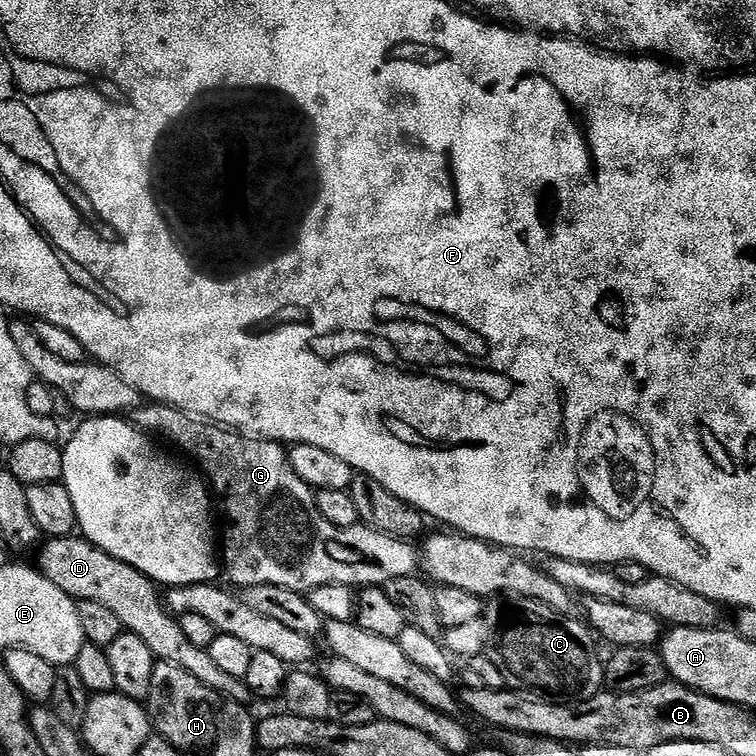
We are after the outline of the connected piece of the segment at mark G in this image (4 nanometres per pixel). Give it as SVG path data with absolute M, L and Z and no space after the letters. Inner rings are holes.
M155 402L145 403L143 406L137 407L135 411L131 413L130 420L141 432L147 432L153 437L159 438L161 441L163 441L162 439L169 440L174 447L181 448L186 455L193 456L193 458L200 463L201 469L199 468L199 471L202 473L203 479L206 481L209 489L218 497L219 523L220 520L224 523L224 532L222 528L222 572L225 577L228 575L229 578L236 583L235 587L237 589L249 588L250 586L278 586L286 590L294 590L295 592L307 594L318 586L330 586L331 584L383 586L394 578L410 576L417 571L418 552L409 541L395 540L392 536L382 534L378 530L368 527L368 525L363 522L350 526L349 528L335 528L334 526L330 526L330 522L326 522L320 517L316 513L316 501L314 499L313 489L309 488L308 484L302 482L302 480L294 474L292 467L289 466L285 445L275 440L258 440L242 436L240 433L233 432L223 426L217 426L211 422L205 422L197 417L191 416L188 412L183 412L181 408L175 408L169 404L158 404Z

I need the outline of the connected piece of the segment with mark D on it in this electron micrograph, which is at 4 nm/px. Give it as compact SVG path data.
M82 536L53 537L39 549L39 552L39 571L62 589L67 596L77 602L94 601L106 606L117 615L125 631L138 634L138 638L142 638L142 642L150 646L157 661L178 666L186 670L186 674L194 674L194 678L198 678L215 692L224 694L229 691L227 689L230 687L228 675L218 670L218 666L214 666L208 651L194 646L184 637L179 619L166 611L161 593L160 596L156 593L157 585L147 576L134 570L128 563L122 563L102 549L94 547Z

